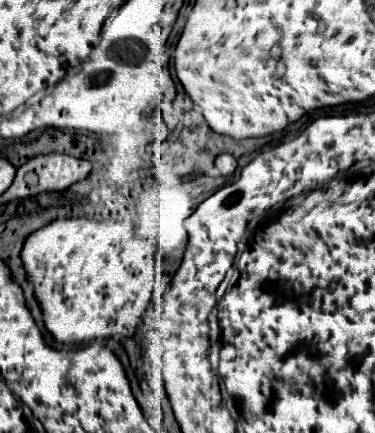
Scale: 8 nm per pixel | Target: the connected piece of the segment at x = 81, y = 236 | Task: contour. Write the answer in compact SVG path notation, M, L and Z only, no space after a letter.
M56 218L24 240L20 258L26 278L32 284L34 296L40 304L44 326L54 336L54 340L62 344L90 344L98 338L112 338L116 334L126 338L134 336L158 284L156 246L136 238L134 226L120 218Z

